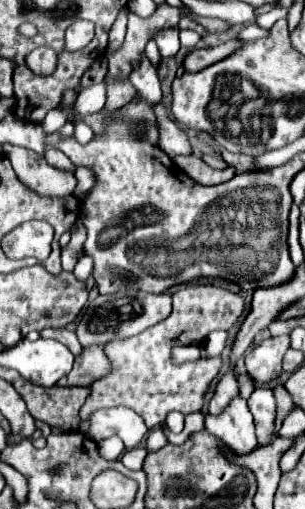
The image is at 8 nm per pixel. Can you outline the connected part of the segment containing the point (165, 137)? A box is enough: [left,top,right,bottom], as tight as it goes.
[153,101,193,159]

